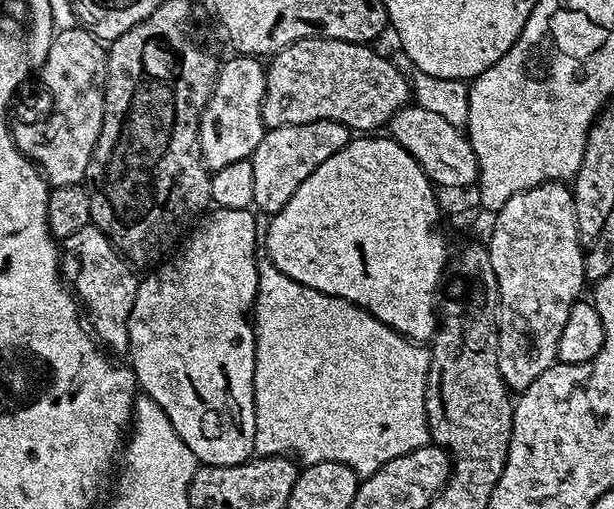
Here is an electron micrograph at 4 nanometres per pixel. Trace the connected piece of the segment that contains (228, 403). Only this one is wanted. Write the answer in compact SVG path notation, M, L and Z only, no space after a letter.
M215 208L207 212L189 230L177 252L139 280L136 303L132 303L132 315L128 319L128 364L134 370L139 390L160 403L176 435L188 443L204 465L245 465L254 453L258 428L254 410L256 351L251 313L258 286L260 225L258 229L257 219L250 209Z

